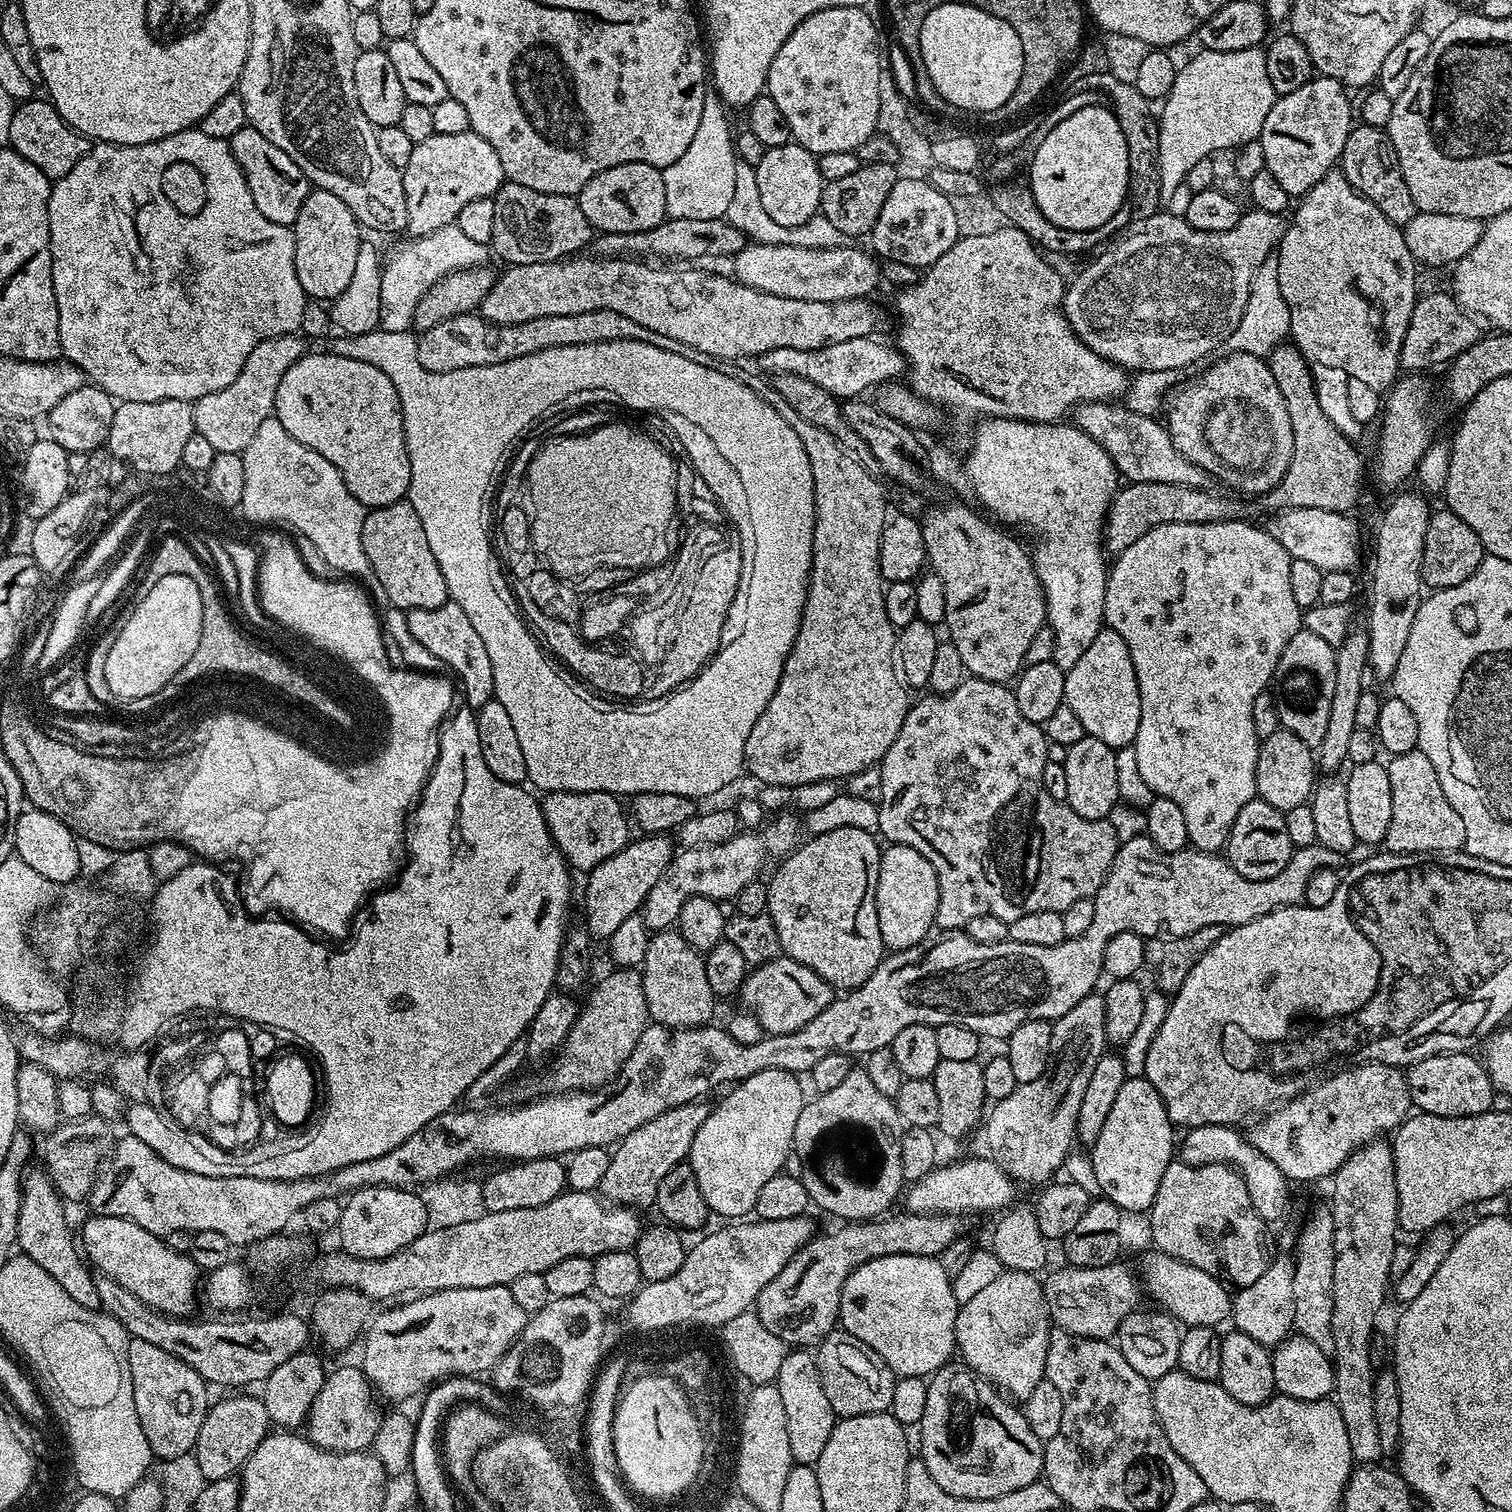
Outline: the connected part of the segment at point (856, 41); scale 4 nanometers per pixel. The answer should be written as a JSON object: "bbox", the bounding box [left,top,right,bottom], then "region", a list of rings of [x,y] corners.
{"bbox":[767,6,882,157],"region":[[[838,6],[810,14],[810,18],[803,20],[794,34],[782,42],[782,50],[778,50],[774,62],[770,62],[767,95],[778,102],[786,122],[790,122],[793,141],[817,157],[835,152],[855,152],[878,132],[879,82],[882,77],[880,40],[876,37],[875,22],[866,13],[864,8]]]}

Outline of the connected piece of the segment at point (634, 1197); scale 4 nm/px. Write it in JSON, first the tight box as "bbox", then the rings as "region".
{"bbox":[599,1102,709,1210],"region":[[[704,1102],[683,1104],[658,1114],[658,1118],[626,1134],[611,1153],[612,1161],[606,1170],[606,1178],[602,1178],[599,1191],[616,1206],[641,1210],[647,1204],[648,1207],[655,1205],[662,1178],[666,1178],[671,1168],[687,1161],[694,1134],[698,1134],[698,1128],[702,1126],[702,1122],[706,1122],[709,1111],[709,1105],[704,1105]]]}

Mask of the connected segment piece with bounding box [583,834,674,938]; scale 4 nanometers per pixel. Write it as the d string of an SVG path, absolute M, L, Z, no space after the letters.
M644 834L641 840L633 839L618 854L606 858L587 873L588 885L584 888L584 920L589 937L611 938L614 930L626 922L626 918L637 915L644 907L644 899L654 890L654 882L662 878L666 866L672 864L674 847L667 835Z

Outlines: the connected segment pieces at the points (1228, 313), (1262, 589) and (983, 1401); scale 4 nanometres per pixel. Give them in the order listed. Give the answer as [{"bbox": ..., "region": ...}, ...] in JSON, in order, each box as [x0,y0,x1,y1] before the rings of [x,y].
[{"bbox":[1062,210,1286,373],"region":[[[1160,210],[1155,214],[1145,215],[1143,218],[1145,218],[1144,225],[1137,232],[1129,231],[1127,235],[1120,238],[1125,238],[1125,240],[1117,239],[1115,241],[1117,244],[1109,252],[1101,251],[1099,253],[1101,256],[1089,268],[1082,269],[1077,274],[1076,281],[1073,284],[1071,281],[1067,285],[1064,293],[1062,313],[1068,319],[1068,324],[1072,327],[1072,331],[1080,337],[1080,341],[1094,354],[1101,356],[1103,360],[1108,360],[1111,364],[1118,364],[1121,368],[1131,370],[1133,373],[1175,373],[1177,371],[1176,368],[1184,368],[1187,364],[1192,364],[1195,360],[1202,359],[1211,348],[1216,348],[1219,344],[1223,345],[1232,337],[1232,331],[1238,326],[1238,322],[1242,318],[1242,310],[1246,310],[1246,298],[1250,294],[1250,282],[1254,278],[1258,266],[1262,266],[1264,259],[1277,251],[1280,240],[1284,236],[1286,220],[1283,215],[1270,214],[1266,210],[1248,210],[1241,215],[1240,221],[1228,232],[1200,232],[1194,226],[1187,224],[1183,216],[1173,216],[1167,210]]]},{"bbox":[1104,518,1302,853],"region":[[[1243,518],[1235,520],[1227,520],[1226,522],[1218,522],[1217,524],[1187,524],[1186,522],[1174,522],[1173,524],[1163,524],[1162,526],[1154,526],[1154,530],[1150,530],[1150,534],[1142,534],[1142,538],[1138,538],[1138,542],[1134,542],[1134,546],[1126,546],[1126,550],[1122,550],[1116,557],[1116,565],[1111,565],[1108,574],[1108,585],[1106,586],[1106,598],[1104,599],[1104,622],[1107,627],[1117,631],[1122,636],[1126,646],[1129,647],[1130,658],[1133,659],[1134,674],[1137,676],[1138,694],[1141,695],[1141,724],[1138,726],[1138,732],[1134,747],[1136,749],[1136,757],[1138,758],[1138,774],[1142,774],[1143,780],[1146,781],[1146,786],[1150,786],[1150,790],[1156,796],[1162,798],[1170,798],[1170,802],[1178,802],[1179,808],[1182,809],[1182,815],[1186,818],[1186,834],[1188,835],[1189,845],[1198,852],[1215,852],[1219,853],[1221,849],[1227,845],[1228,835],[1234,826],[1234,818],[1238,818],[1238,814],[1242,811],[1242,806],[1246,806],[1246,802],[1257,799],[1256,795],[1256,767],[1258,766],[1258,754],[1260,753],[1261,739],[1256,735],[1254,730],[1254,698],[1258,698],[1258,694],[1262,694],[1273,683],[1276,675],[1276,667],[1282,658],[1282,650],[1286,650],[1286,642],[1290,642],[1290,638],[1294,638],[1296,632],[1302,628],[1302,609],[1298,606],[1298,602],[1294,602],[1294,594],[1290,591],[1290,566],[1292,565],[1292,555],[1286,550],[1282,550],[1282,542],[1278,542],[1272,535],[1268,533],[1267,527],[1260,526],[1255,528],[1252,524],[1247,524]]]},{"bbox":[918,1362,1045,1498],"region":[[[963,1362],[946,1363],[932,1373],[926,1390],[926,1411],[922,1413],[918,1431],[918,1456],[926,1470],[930,1470],[930,1478],[934,1478],[942,1490],[958,1494],[958,1498],[998,1498],[1010,1494],[1010,1490],[1035,1484],[1044,1475],[1045,1441],[1030,1430],[1030,1422],[1026,1422],[1023,1411],[1015,1403],[1005,1399],[989,1381]]]}]

